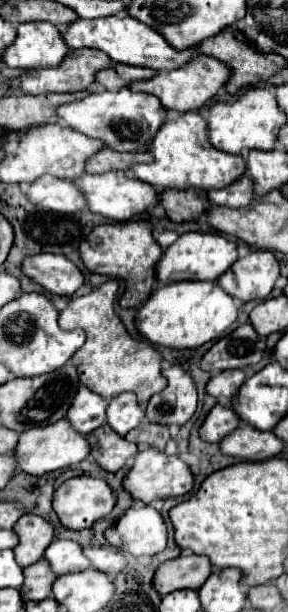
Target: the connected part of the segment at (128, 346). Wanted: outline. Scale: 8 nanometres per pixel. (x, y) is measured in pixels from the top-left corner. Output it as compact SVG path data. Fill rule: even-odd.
M110 279L104 285L100 285L98 289L90 291L88 295L82 297L74 297L68 307L64 311L60 311L60 327L62 329L74 329L80 327L86 331L86 343L74 353L72 363L78 367L78 375L80 375L80 383L86 385L88 389L100 393L104 399L114 399L116 395L124 393L124 391L134 391L138 395L138 403L148 403L148 399L156 393L160 393L166 387L166 379L162 377L162 353L156 351L148 341L140 341L136 337L132 337L124 323L120 321L120 317L114 311L114 301L118 295L118 281Z

